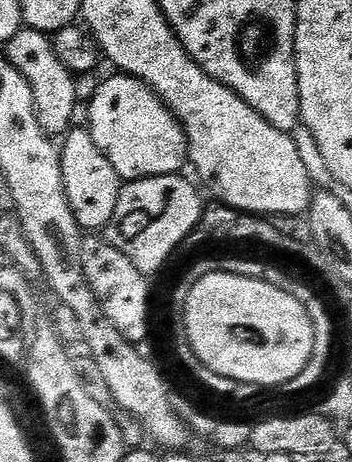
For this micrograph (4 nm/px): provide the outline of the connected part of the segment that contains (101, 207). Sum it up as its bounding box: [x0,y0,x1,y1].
[60,129,124,232]

